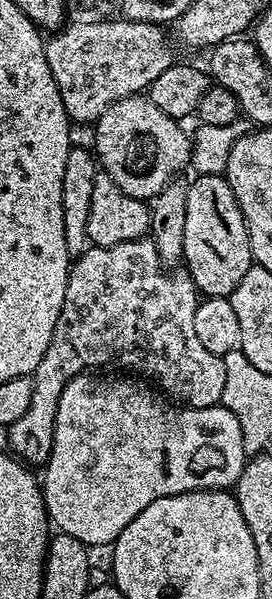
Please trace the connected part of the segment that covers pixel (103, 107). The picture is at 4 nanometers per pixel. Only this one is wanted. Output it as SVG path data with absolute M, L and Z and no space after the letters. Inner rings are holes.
M117 19L118 21L74 21L63 24L62 28L53 34L54 38L46 41L46 58L48 59L48 67L52 67L52 79L56 79L56 87L60 87L60 99L64 99L64 111L69 115L71 122L89 126L98 120L100 115L104 115L104 111L108 111L108 107L112 107L112 103L116 103L125 97L136 97L145 94L149 90L150 84L162 74L168 71L168 67L175 64L174 49L170 46L170 41L166 38L166 29L160 25L149 25L143 21L128 21L125 19Z

